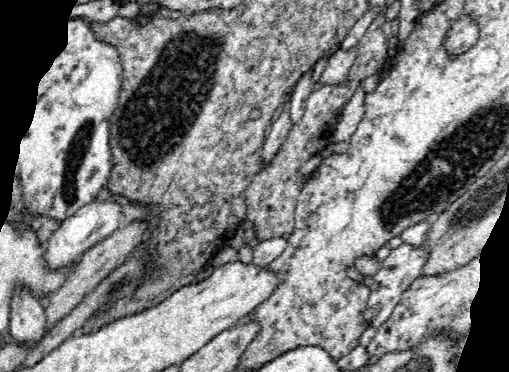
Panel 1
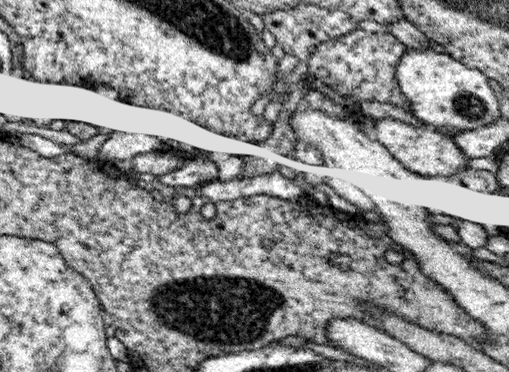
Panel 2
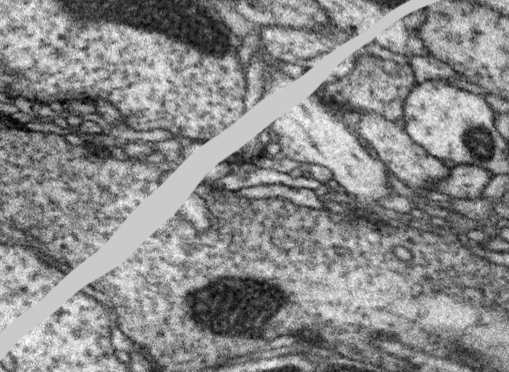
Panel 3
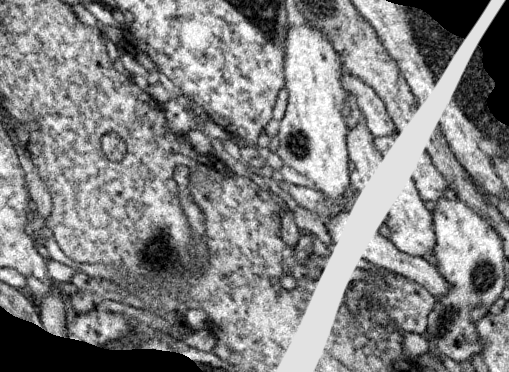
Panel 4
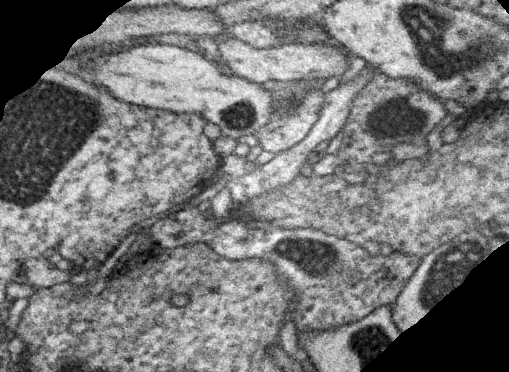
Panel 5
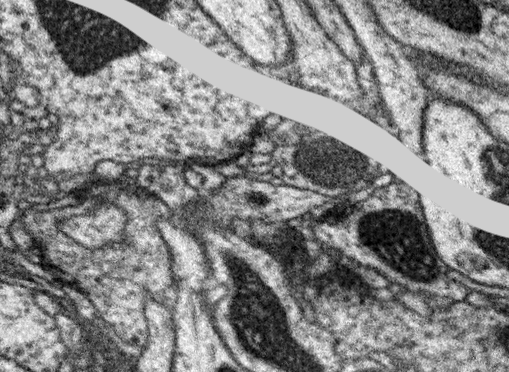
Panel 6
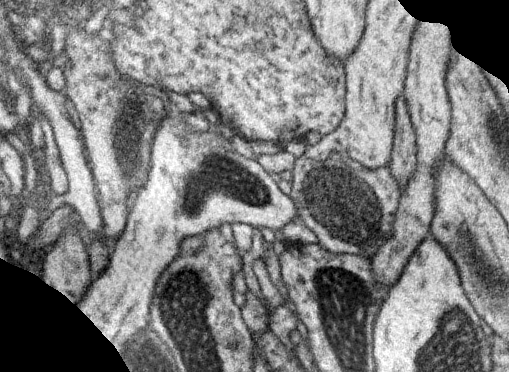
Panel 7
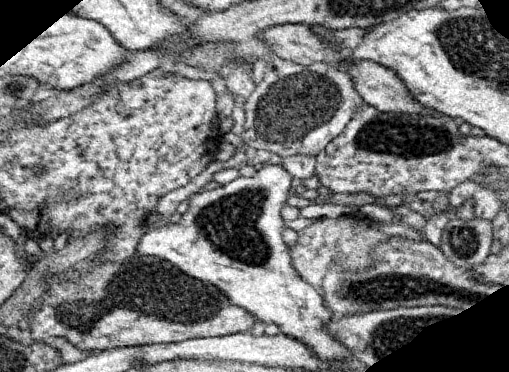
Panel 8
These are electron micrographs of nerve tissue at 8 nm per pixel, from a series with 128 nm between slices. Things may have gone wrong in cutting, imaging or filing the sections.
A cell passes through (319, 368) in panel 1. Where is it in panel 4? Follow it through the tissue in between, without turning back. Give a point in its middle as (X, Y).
(469, 251)

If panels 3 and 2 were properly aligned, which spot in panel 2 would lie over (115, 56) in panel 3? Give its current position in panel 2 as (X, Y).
(125, 44)

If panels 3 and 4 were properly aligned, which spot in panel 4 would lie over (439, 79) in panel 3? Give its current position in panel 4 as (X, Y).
(485, 195)

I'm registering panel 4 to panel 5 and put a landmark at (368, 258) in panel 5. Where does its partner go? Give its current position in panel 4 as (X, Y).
(207, 307)

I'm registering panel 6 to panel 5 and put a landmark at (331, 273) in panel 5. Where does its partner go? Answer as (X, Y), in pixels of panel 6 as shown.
(253, 313)

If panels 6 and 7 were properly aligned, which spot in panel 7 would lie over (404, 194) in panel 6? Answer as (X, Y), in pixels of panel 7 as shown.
(383, 272)

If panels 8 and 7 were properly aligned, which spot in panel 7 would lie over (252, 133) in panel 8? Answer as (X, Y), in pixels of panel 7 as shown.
(305, 169)

